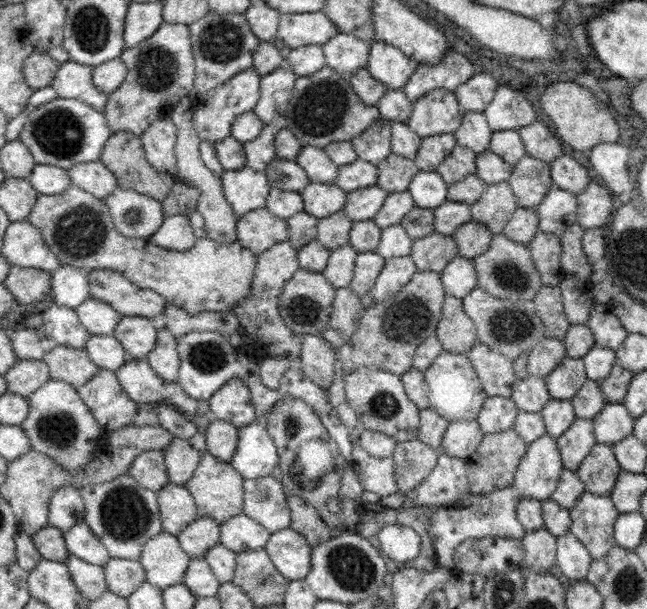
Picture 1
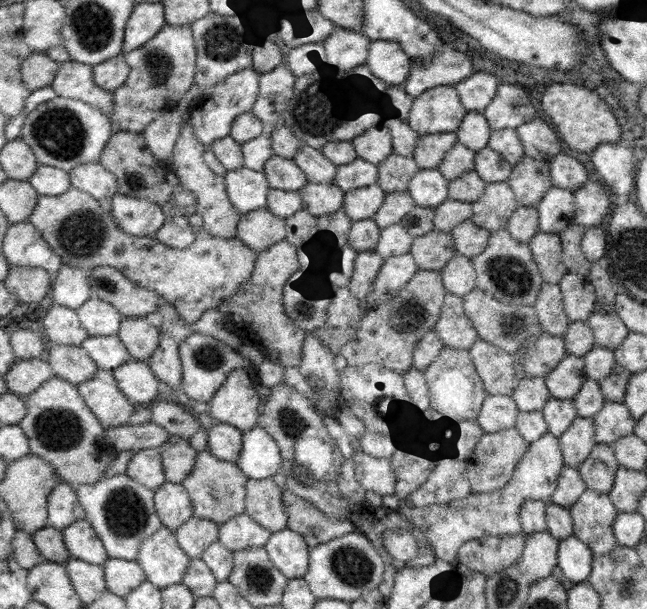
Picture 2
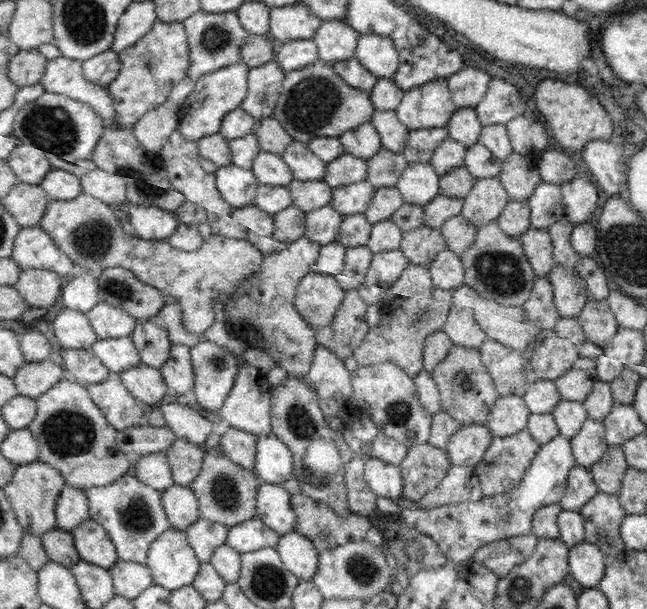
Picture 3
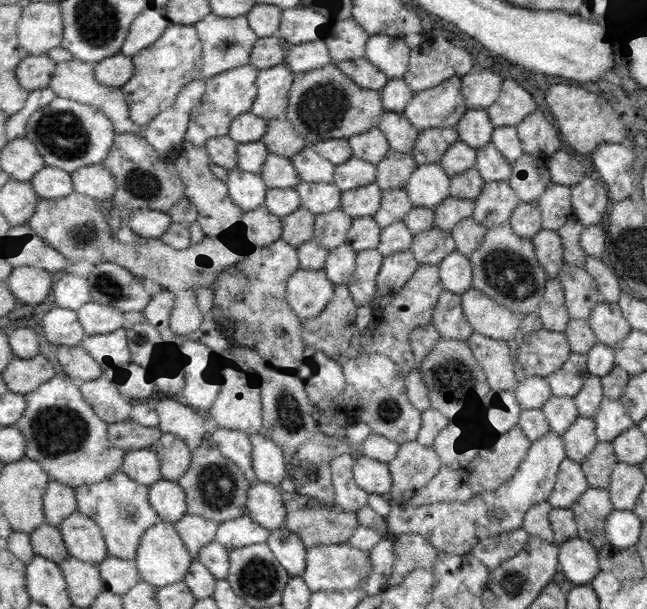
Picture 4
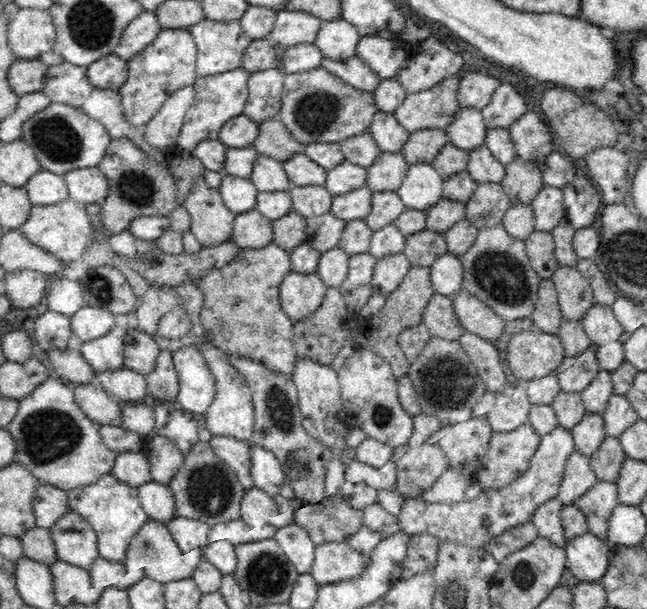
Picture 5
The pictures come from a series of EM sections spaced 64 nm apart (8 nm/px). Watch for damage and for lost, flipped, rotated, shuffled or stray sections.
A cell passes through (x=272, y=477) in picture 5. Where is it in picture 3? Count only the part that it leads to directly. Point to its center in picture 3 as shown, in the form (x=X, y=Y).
(x=275, y=463)

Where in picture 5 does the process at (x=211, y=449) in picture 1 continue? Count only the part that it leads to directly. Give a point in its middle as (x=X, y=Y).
(x=238, y=454)

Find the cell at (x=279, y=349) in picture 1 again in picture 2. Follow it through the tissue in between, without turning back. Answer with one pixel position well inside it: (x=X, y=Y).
(x=258, y=316)

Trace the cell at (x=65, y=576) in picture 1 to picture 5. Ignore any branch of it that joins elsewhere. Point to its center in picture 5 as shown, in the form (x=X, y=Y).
(x=35, y=582)

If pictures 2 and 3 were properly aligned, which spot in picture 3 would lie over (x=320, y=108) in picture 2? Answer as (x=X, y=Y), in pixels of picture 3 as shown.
(x=310, y=105)

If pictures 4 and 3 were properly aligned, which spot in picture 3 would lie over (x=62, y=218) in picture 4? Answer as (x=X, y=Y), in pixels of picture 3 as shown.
(x=72, y=221)

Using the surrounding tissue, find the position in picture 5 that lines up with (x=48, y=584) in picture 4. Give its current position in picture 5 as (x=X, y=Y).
(x=40, y=588)

